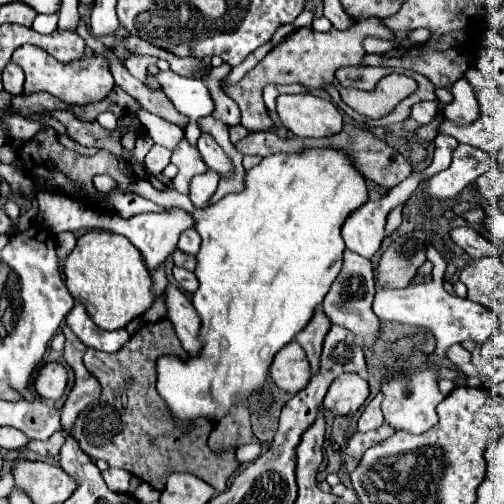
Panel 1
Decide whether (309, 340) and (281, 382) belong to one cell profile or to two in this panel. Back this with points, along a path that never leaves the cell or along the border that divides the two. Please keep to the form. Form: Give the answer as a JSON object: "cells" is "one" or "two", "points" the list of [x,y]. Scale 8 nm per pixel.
{"cells":"two","points":[[294,341],[298,342],[306,351],[311,371],[314,374]]}

